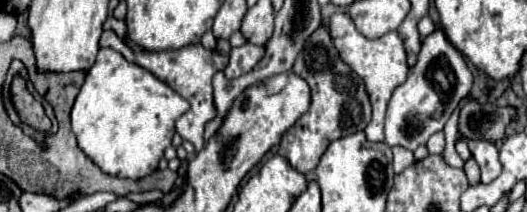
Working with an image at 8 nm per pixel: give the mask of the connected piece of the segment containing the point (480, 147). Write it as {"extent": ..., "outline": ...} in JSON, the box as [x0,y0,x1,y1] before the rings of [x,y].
{"extent":[465,140,501,184],"outline":[[[465,140],[471,148],[471,154],[475,156],[479,168],[481,168],[481,182],[491,184],[501,174],[501,164],[497,158],[497,148],[491,142],[471,142]]]}

